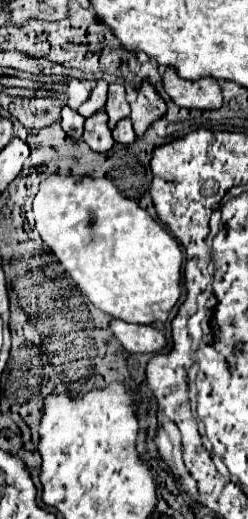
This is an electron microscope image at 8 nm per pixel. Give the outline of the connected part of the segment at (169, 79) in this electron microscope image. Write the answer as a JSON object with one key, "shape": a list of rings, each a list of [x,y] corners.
{"shape":[[[164,68],[162,84],[172,102],[182,108],[218,110],[222,106],[222,90],[214,78],[200,78],[192,82],[176,76],[172,68]]]}

